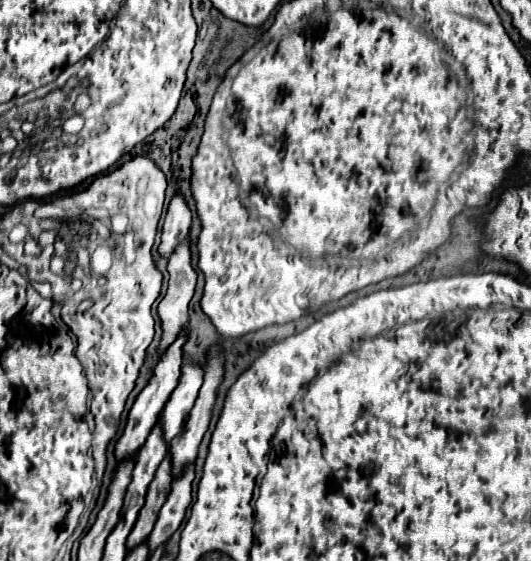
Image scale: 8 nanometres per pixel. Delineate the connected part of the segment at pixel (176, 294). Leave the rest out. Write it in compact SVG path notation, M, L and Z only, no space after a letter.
M185 238L175 246L175 254L169 256L169 290L167 296L159 304L159 316L163 322L163 340L159 344L159 352L163 352L179 334L183 326L189 322L187 306L195 292L197 270L193 268L191 258L191 242Z

